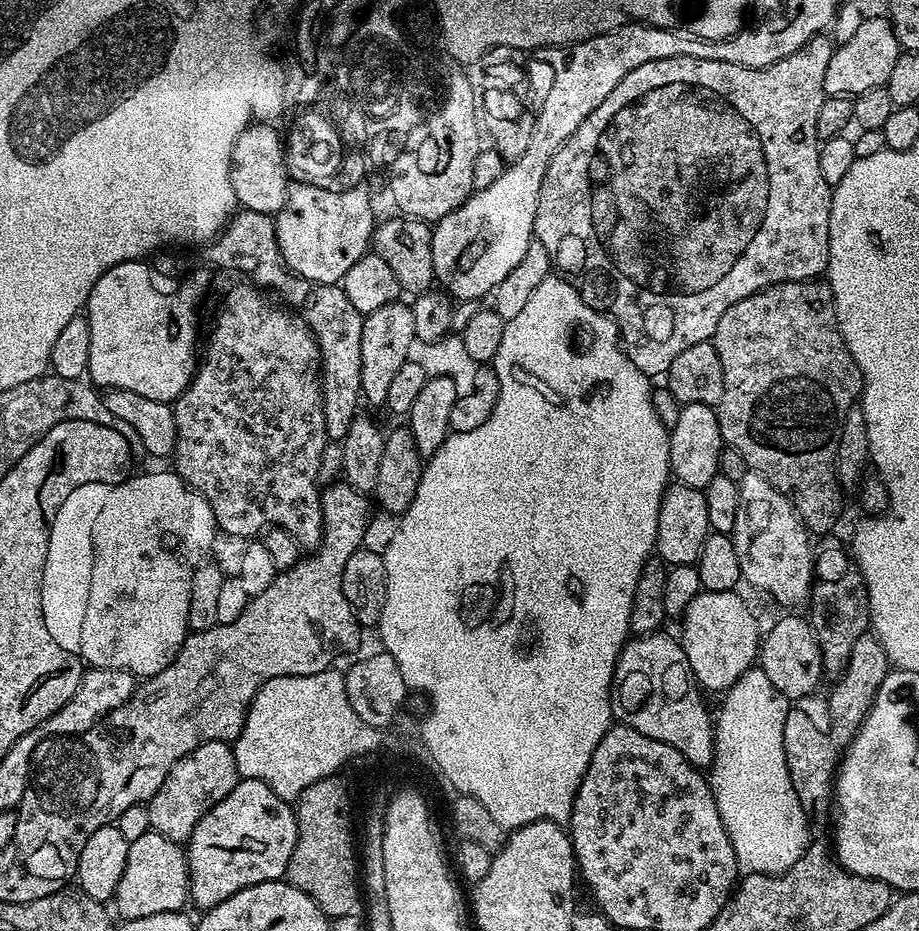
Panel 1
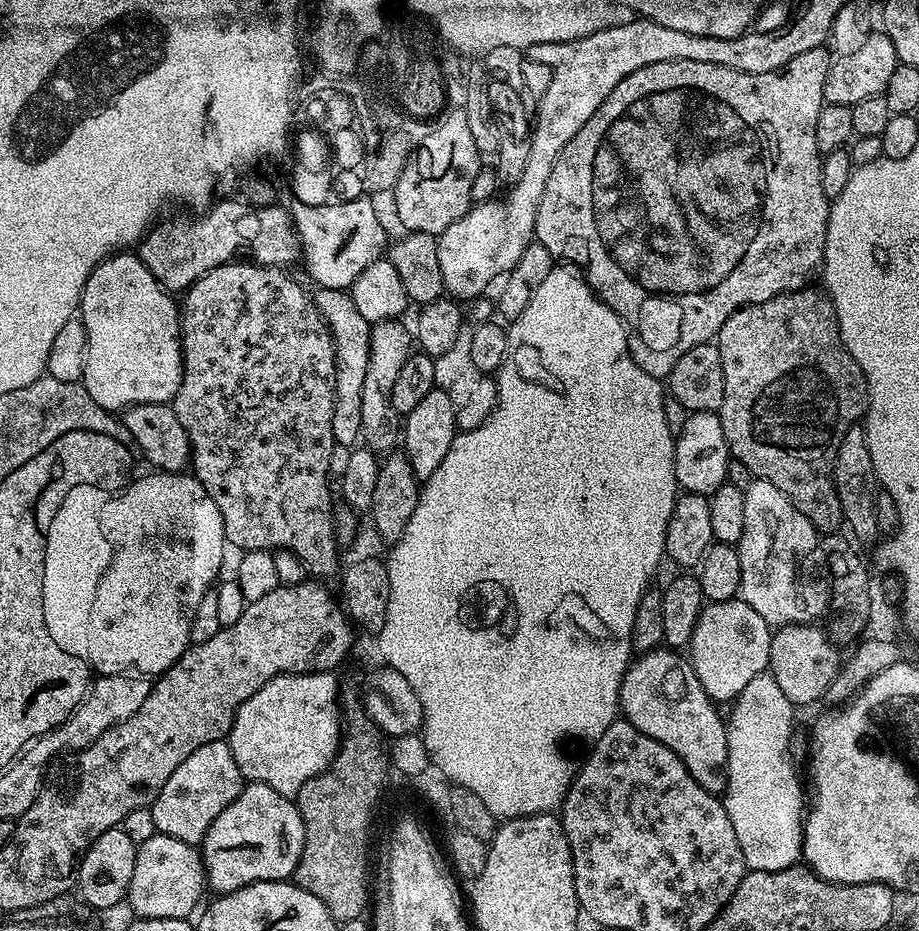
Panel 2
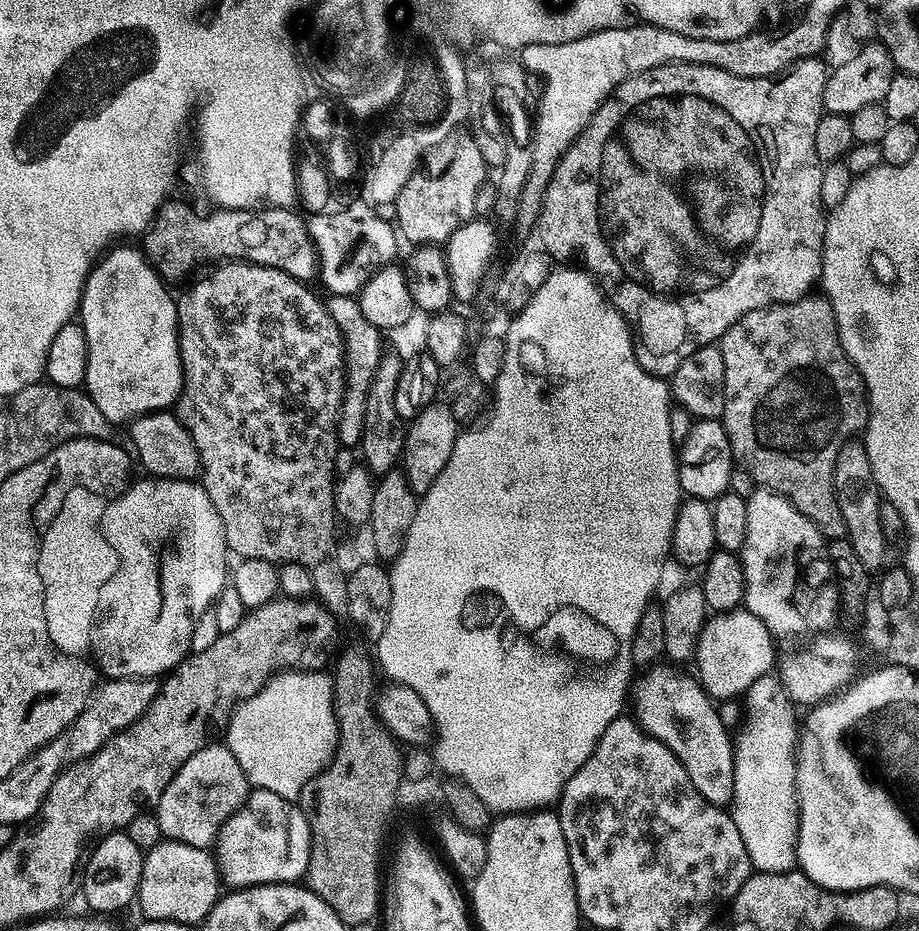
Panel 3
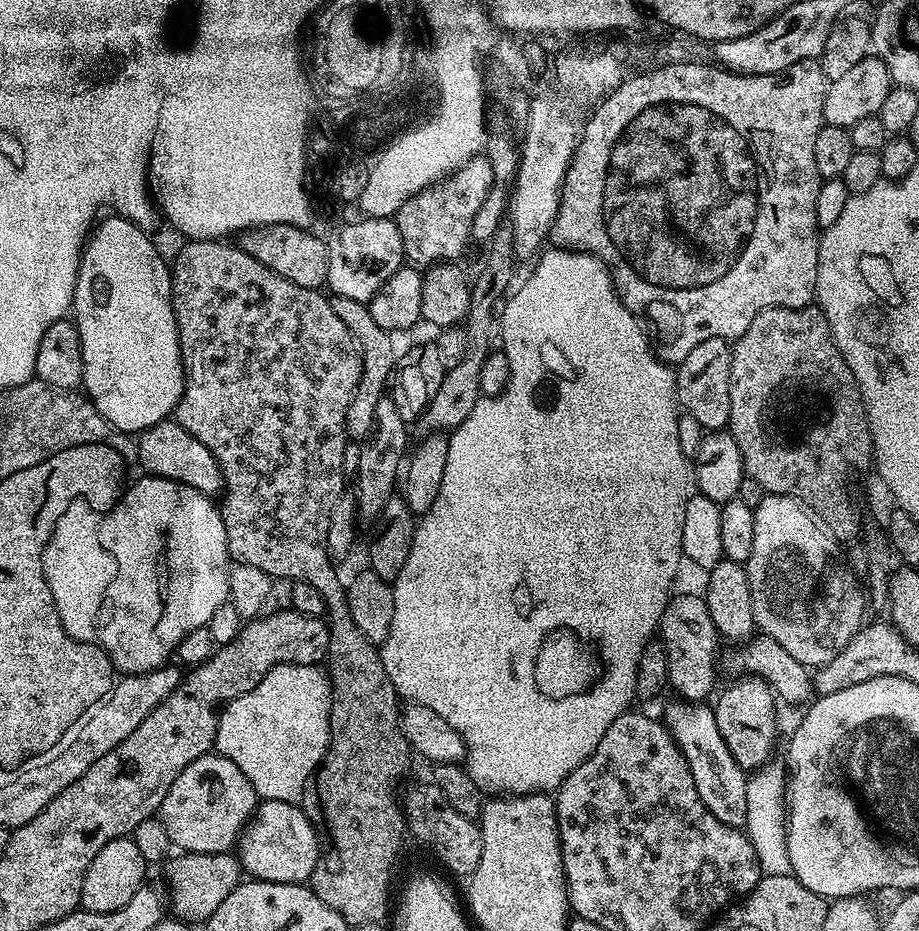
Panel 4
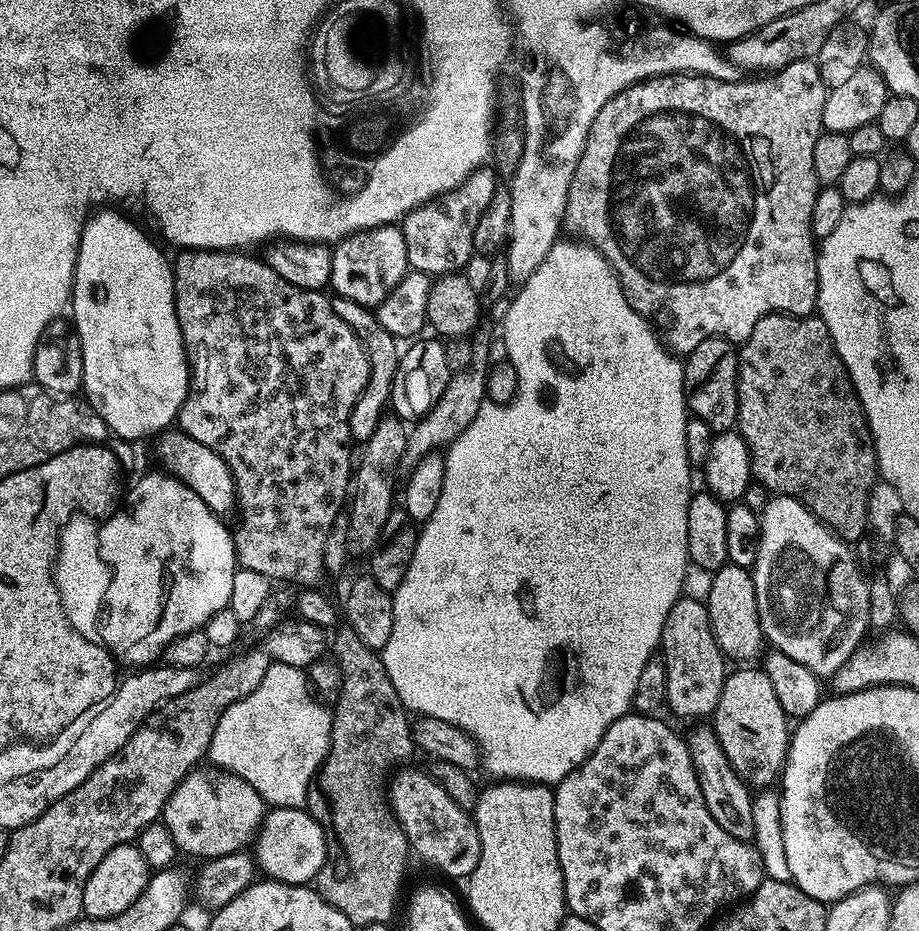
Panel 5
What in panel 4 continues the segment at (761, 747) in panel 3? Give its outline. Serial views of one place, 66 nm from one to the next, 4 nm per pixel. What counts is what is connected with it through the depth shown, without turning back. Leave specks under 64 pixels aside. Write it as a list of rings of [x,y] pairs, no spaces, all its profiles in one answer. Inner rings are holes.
[[[769,762],[765,764],[764,767],[755,769],[755,771],[748,776],[748,789],[746,790],[746,822],[744,823],[748,840],[754,846],[754,850],[758,854],[758,862],[760,863],[761,869],[766,870],[767,875],[770,876],[787,875],[792,869],[790,866],[790,854],[788,853],[788,826],[786,823],[786,768],[783,763],[776,763],[777,762]]]

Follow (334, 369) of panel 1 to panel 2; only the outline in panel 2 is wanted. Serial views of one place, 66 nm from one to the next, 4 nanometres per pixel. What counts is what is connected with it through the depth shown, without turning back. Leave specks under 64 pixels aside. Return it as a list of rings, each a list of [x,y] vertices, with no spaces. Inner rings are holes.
[[[317,287],[314,292],[316,308],[328,323],[332,341],[336,347],[336,413],[334,414],[334,438],[337,445],[352,444],[361,439],[362,430],[362,382],[370,362],[370,334],[372,325],[362,318],[351,295],[342,288]]]

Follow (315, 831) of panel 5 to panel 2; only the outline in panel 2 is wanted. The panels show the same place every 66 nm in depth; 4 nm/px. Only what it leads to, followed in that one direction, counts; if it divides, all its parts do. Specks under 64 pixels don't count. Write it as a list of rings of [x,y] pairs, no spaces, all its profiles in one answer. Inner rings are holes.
[[[255,782],[245,783],[244,788],[238,794],[238,798],[234,802],[230,802],[230,806],[226,806],[226,810],[222,810],[222,814],[218,814],[218,818],[214,818],[214,822],[210,826],[210,830],[205,834],[202,841],[202,855],[204,858],[204,874],[206,884],[209,889],[213,888],[213,893],[227,894],[245,888],[247,884],[256,884],[260,880],[283,880],[287,881],[289,877],[295,873],[298,862],[302,858],[302,846],[304,845],[304,823],[300,817],[300,812],[296,808],[295,803],[289,797],[278,794],[278,790],[270,790],[270,786],[265,784],[257,784]]]

